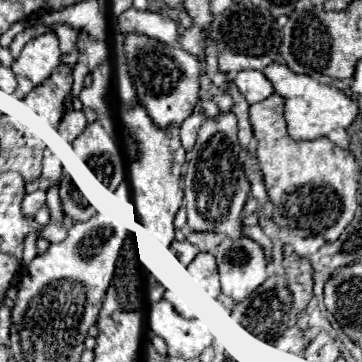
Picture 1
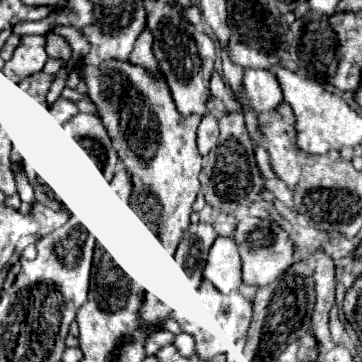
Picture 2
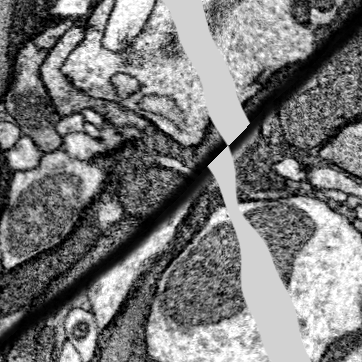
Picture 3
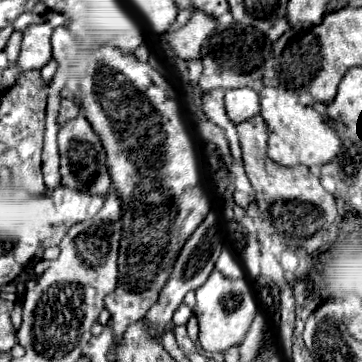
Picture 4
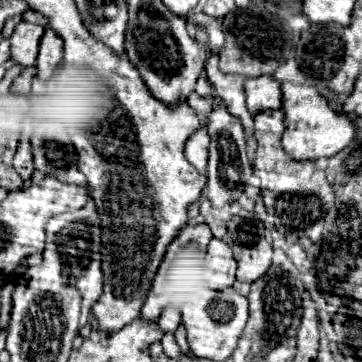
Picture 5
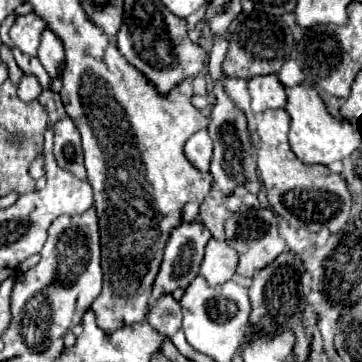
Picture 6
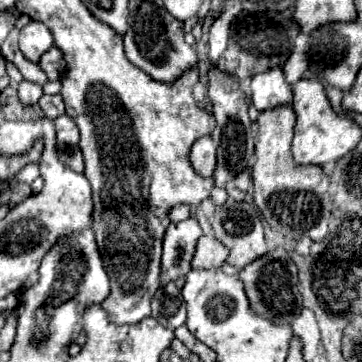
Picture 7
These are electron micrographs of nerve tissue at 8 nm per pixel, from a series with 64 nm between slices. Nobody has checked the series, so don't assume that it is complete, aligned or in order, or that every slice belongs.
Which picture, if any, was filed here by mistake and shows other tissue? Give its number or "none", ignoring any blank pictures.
3

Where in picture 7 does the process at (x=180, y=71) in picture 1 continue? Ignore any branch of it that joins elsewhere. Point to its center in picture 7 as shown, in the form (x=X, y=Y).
(x=156, y=43)

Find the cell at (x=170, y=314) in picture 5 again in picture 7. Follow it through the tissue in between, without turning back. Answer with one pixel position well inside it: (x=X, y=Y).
(x=168, y=306)

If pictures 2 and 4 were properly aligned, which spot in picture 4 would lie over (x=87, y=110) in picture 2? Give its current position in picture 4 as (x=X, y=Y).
(x=84, y=115)

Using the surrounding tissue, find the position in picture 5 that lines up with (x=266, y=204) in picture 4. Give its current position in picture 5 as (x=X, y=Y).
(x=274, y=202)

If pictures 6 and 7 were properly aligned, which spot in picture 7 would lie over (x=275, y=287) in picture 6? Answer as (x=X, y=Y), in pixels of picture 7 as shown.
(x=267, y=288)

